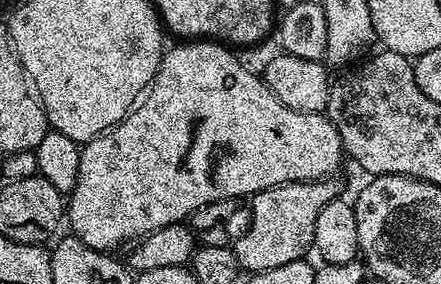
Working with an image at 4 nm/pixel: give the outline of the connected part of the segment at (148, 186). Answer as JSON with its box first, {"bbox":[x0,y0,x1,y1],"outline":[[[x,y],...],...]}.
{"bbox":[65,41,345,253],"outline":[[[183,41],[164,54],[161,65],[153,77],[150,87],[142,96],[141,102],[132,110],[126,119],[122,119],[116,127],[111,127],[104,135],[91,139],[82,144],[79,153],[79,168],[77,169],[77,181],[69,192],[69,198],[65,203],[65,223],[71,226],[70,234],[98,251],[108,253],[118,252],[122,243],[134,244],[143,236],[161,229],[165,225],[182,223],[190,220],[191,215],[197,209],[201,209],[210,203],[216,203],[222,199],[242,200],[277,185],[286,183],[305,183],[316,179],[326,179],[334,176],[339,162],[344,162],[345,152],[343,142],[337,133],[337,129],[327,118],[326,114],[313,112],[299,112],[287,108],[281,100],[267,87],[267,84],[257,74],[254,75],[237,56],[230,46],[218,41]]]}

